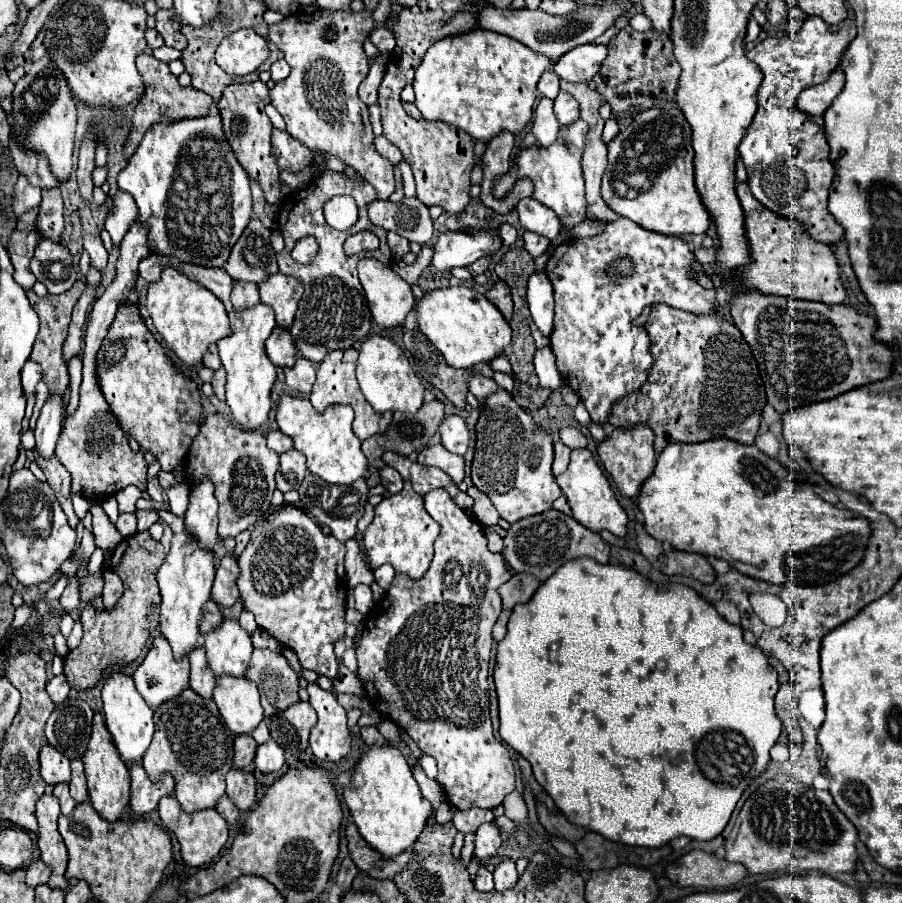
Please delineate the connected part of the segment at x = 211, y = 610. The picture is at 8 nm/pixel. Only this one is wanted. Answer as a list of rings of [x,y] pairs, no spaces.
[[[210,601],[204,607],[204,621],[200,623],[200,633],[208,635],[214,627],[220,627],[220,623],[224,623],[224,615],[222,615],[220,607],[214,601]]]

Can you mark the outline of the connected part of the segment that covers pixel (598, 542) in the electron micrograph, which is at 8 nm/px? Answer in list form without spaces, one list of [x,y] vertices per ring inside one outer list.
[[[548,509],[540,515],[520,519],[510,525],[508,535],[504,537],[504,549],[502,557],[506,563],[518,571],[518,573],[530,573],[540,581],[546,581],[560,565],[580,559],[580,557],[592,557],[598,563],[608,563],[610,545],[598,535],[576,523],[574,517],[564,515],[556,509]]]

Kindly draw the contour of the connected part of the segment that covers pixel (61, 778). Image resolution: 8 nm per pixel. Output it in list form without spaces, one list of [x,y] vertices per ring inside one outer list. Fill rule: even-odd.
[[[42,747],[40,765],[40,775],[48,785],[70,783],[70,761],[64,759],[64,755],[58,753],[54,747]]]

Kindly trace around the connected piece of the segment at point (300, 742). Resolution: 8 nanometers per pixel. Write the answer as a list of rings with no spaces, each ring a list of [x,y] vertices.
[[[300,701],[290,705],[286,711],[276,713],[268,725],[272,739],[284,747],[284,751],[298,755],[308,747],[310,731],[316,725],[316,711],[310,707],[310,703]]]

